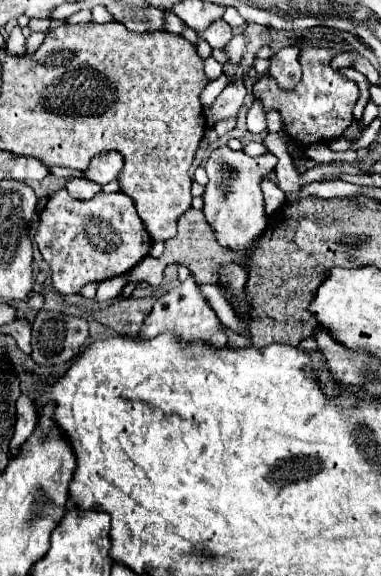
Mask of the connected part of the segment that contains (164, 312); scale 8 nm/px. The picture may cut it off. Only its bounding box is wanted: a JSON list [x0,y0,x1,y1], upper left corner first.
[140,277,228,347]

